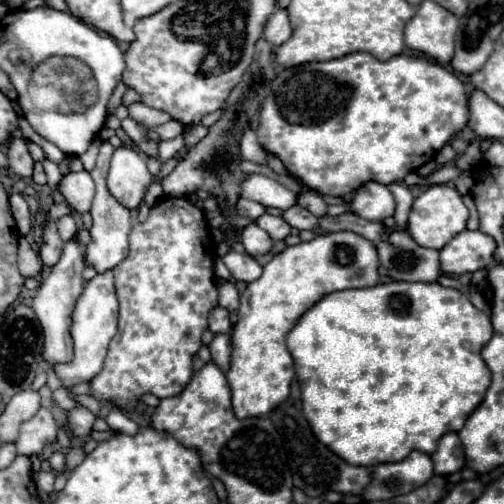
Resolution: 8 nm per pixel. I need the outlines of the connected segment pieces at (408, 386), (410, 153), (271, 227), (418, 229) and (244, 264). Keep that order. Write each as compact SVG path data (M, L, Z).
M388 282L378 284L372 288L360 288L360 290L340 290L324 296L320 302L316 302L292 328L292 332L286 338L286 346L294 358L296 376L302 388L302 412L308 418L308 424L312 426L312 432L320 442L324 442L334 454L340 454L348 464L354 466L376 466L380 462L400 462L404 460L412 450L420 450L426 454L432 454L436 450L436 442L446 432L460 432L470 412L484 400L484 394L490 386L490 370L486 362L480 356L480 350L490 342L492 338L492 324L490 316L486 316L482 310L474 308L468 296L464 296L460 290L444 288L438 282Z
M354 52L336 60L282 70L274 78L270 96L260 112L258 142L266 152L278 156L302 184L328 196L346 196L368 180L380 184L404 180L408 172L416 172L434 160L438 150L466 124L468 96L454 72L426 58L398 54L380 62L368 52Z
M270 214L260 216L260 218L256 220L256 224L258 224L262 230L266 230L272 240L284 240L284 238L290 234L290 230L292 230L292 228L288 226L288 222L284 222L280 216L270 216Z
M436 184L414 200L408 218L408 232L416 244L424 248L442 250L456 234L460 234L460 230L466 230L466 222L468 222L468 208L464 206L460 192L448 184Z
M228 252L226 256L222 256L222 262L226 264L226 268L230 270L230 274L234 276L234 280L242 280L242 282L252 282L256 278L260 278L262 274L262 266L246 254L238 254L238 252Z

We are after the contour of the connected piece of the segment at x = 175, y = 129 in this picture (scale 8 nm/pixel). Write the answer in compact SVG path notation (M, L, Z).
M170 120L170 122L162 124L162 126L158 126L156 132L160 134L160 140L170 140L170 138L180 136L184 132L184 126L180 122L176 122L176 120Z

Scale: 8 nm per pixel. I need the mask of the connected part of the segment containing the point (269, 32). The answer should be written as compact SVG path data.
M278 10L274 12L266 26L264 26L264 38L272 44L272 46L280 46L284 44L288 38L292 36L292 26L288 20L288 12L286 10Z

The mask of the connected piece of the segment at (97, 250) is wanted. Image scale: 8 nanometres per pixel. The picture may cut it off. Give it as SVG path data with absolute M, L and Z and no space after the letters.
M104 140L100 142L100 152L98 152L98 162L96 162L96 168L90 172L92 178L94 178L94 184L96 184L96 198L94 198L94 204L92 204L92 218L94 218L94 224L90 228L90 244L86 246L86 262L96 270L96 272L108 272L112 268L116 268L126 256L128 256L128 232L132 228L132 214L128 208L120 206L110 194L108 194L108 188L106 188L106 174L108 174L108 166L110 166L110 158L114 154L114 146Z

